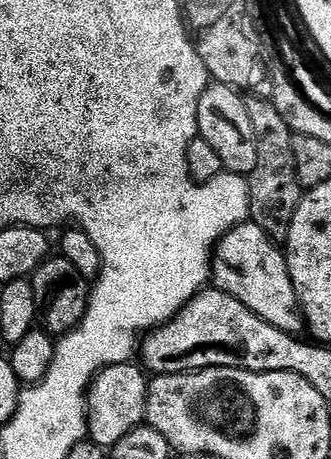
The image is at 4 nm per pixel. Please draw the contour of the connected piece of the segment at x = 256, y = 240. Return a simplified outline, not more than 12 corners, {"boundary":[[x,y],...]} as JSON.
{"boundary":[[253,221],[212,256],[215,288],[289,335],[304,327],[281,246]]}

